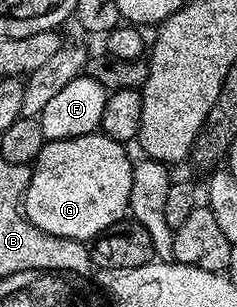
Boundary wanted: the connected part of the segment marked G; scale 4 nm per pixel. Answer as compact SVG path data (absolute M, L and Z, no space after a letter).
M102 131L60 141L48 141L39 158L33 163L27 195L21 201L25 216L49 235L68 237L84 243L106 233L112 225L120 224L131 208L134 181L135 166L133 158L127 154L127 149L128 146L124 142L108 137Z

